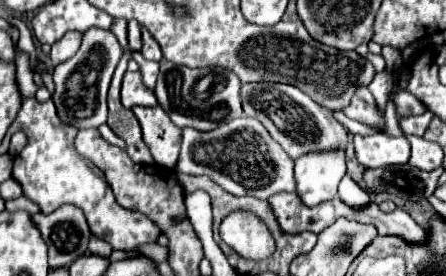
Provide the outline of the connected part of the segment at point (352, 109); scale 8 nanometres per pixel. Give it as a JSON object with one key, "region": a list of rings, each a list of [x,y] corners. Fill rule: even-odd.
{"region":[[[360,87],[356,91],[356,95],[352,97],[350,105],[344,109],[346,117],[362,121],[364,125],[382,125],[384,127],[384,115],[382,111],[376,107],[376,101],[372,97],[372,93],[368,91],[368,87]]]}

